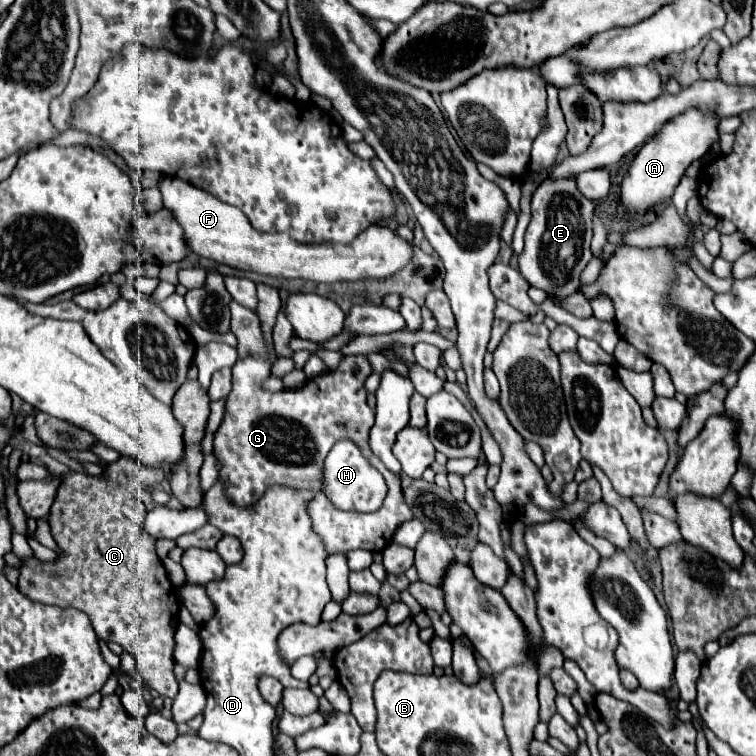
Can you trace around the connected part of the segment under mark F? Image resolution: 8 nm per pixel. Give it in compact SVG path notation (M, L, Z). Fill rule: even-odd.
M165 178L161 180L159 188L163 194L163 206L173 210L175 218L181 220L189 248L205 258L213 258L215 262L227 264L241 272L333 284L345 280L353 282L369 278L391 278L413 260L413 244L381 224L367 226L349 244L303 244L295 242L287 234L269 234L255 230L249 218L245 218L239 208L221 202L213 194L191 186L189 182Z

